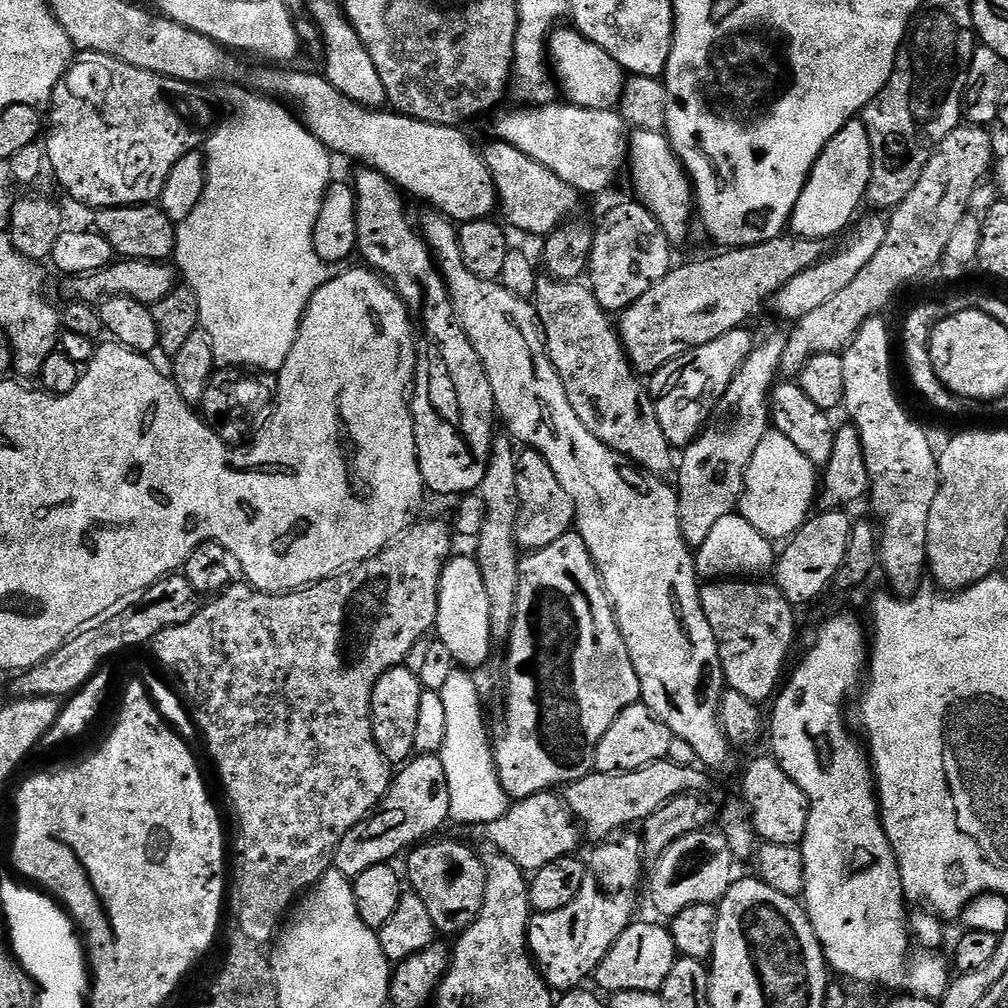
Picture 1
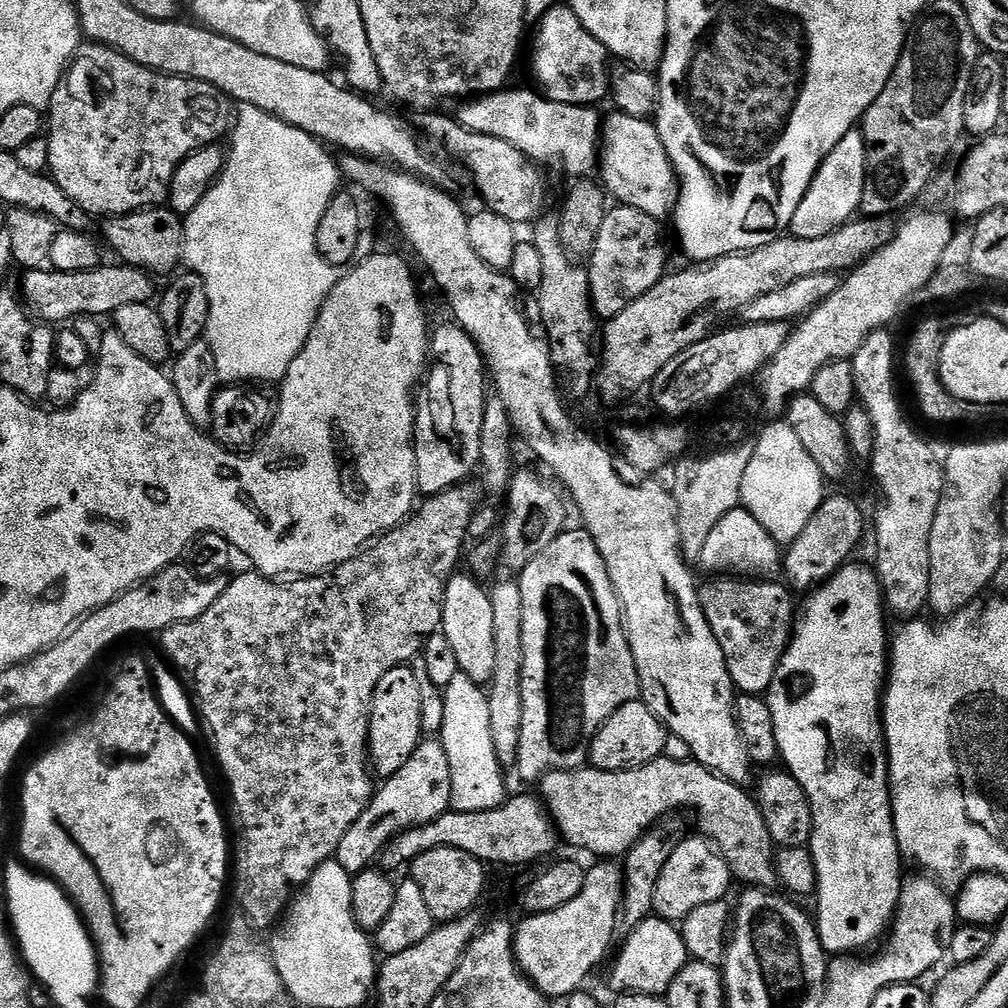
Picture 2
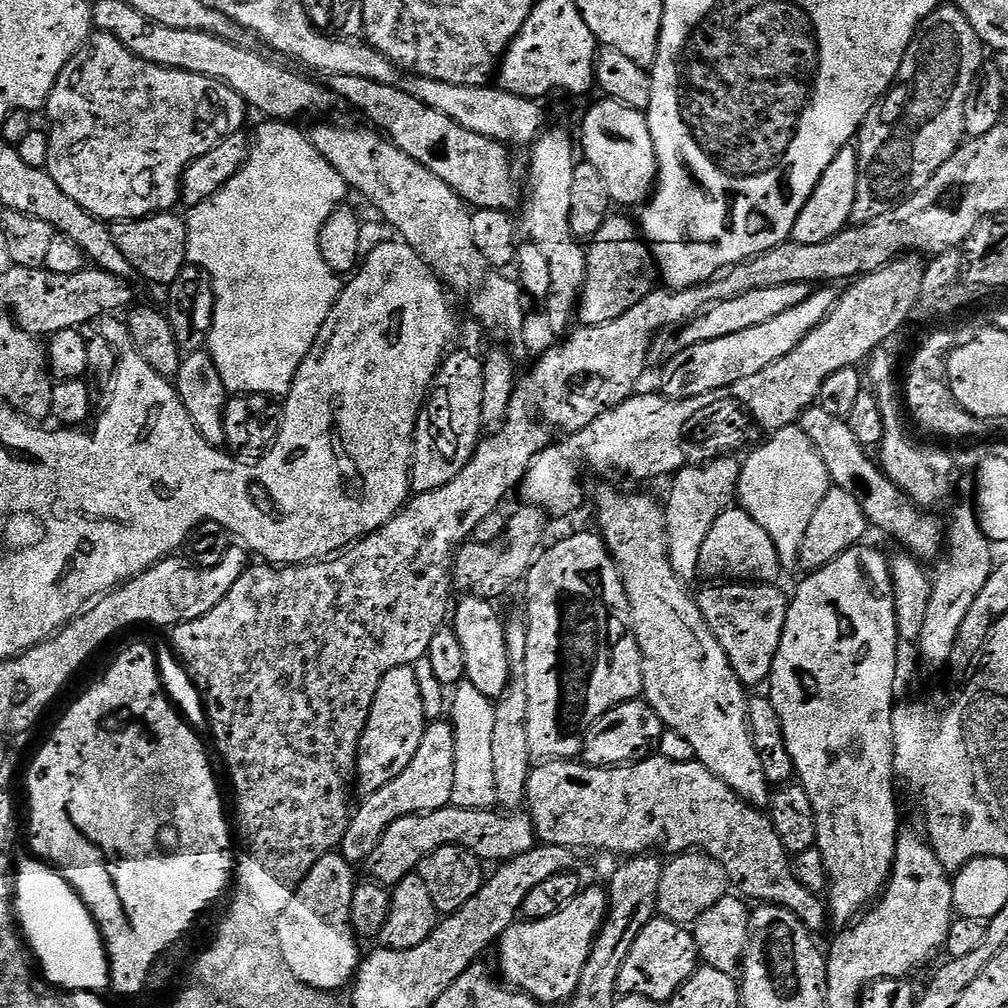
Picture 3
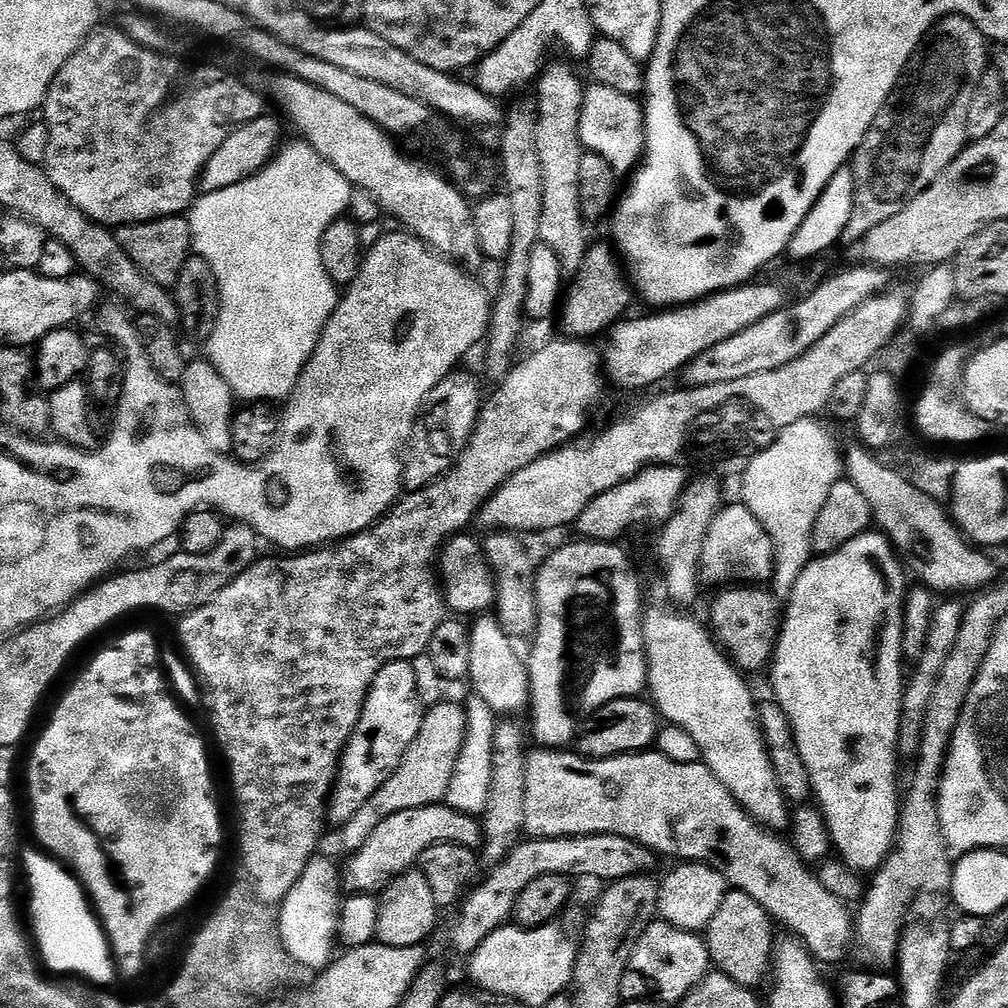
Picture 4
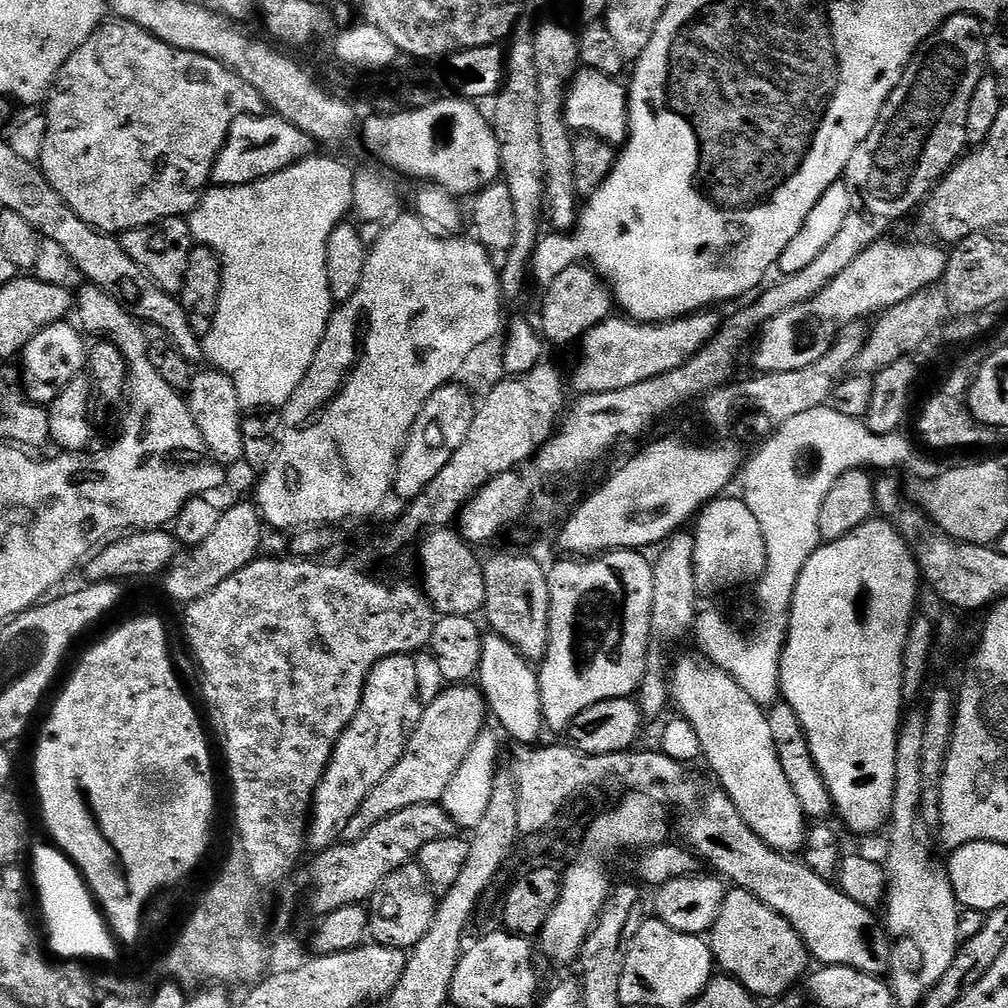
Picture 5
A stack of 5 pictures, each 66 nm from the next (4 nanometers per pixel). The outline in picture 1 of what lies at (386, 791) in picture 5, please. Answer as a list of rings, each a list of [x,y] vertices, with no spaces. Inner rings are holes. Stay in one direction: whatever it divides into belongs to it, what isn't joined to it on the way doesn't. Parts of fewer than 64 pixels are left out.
[[[416,754],[393,775],[388,792],[380,805],[358,826],[342,838],[334,857],[335,871],[354,878],[370,866],[395,861],[395,856],[407,853],[421,842],[435,837],[440,827],[450,820],[450,785],[446,783],[446,769],[439,755]]]

